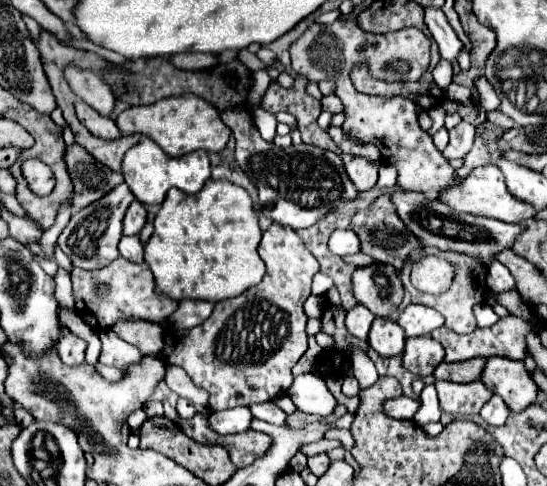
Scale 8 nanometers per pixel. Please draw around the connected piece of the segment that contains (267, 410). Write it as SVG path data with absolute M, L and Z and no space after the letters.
M263 402L263 404L253 404L251 412L255 418L265 420L269 424L275 426L287 426L287 414L283 414L283 410L279 410L279 406L275 406L273 402Z

